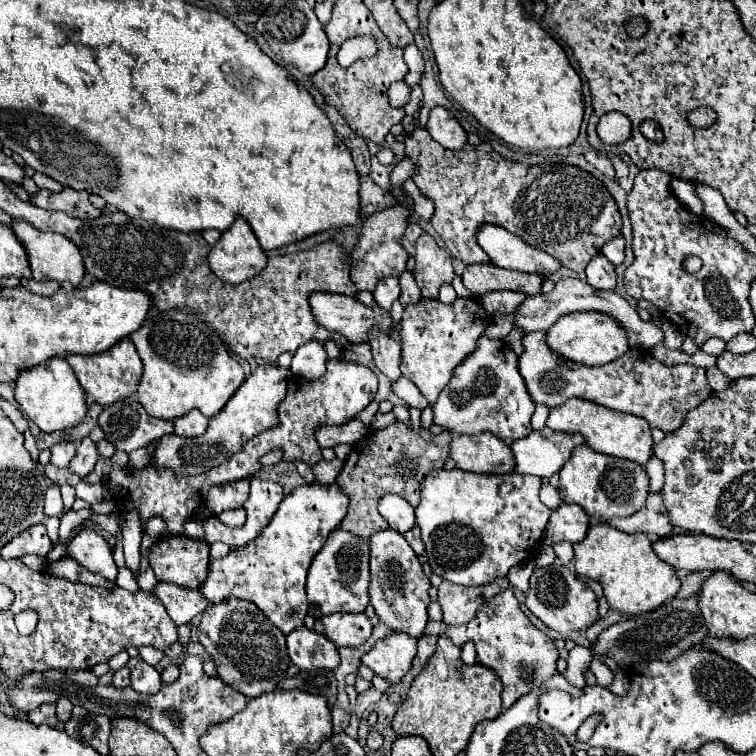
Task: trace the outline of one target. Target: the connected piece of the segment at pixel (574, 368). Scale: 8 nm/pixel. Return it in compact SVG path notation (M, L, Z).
M545 331L527 333L523 337L523 347L525 349L519 355L521 377L525 379L533 403L547 405L549 409L563 405L571 397L577 397L615 411L633 413L647 419L651 427L657 427L663 433L673 433L683 423L687 411L695 409L713 393L707 385L705 369L687 363L665 365L657 361L649 351L629 349L623 357L607 365L587 367L549 351L545 343Z

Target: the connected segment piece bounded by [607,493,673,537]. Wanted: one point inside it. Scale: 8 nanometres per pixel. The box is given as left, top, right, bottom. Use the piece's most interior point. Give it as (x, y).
(652, 518)

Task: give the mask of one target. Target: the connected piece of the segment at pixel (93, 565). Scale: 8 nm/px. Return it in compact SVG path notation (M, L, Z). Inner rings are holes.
M85 529L73 539L67 547L67 555L73 557L91 573L103 575L105 579L111 579L111 581L115 581L117 577L117 565L113 561L109 543L103 535L99 535L93 529Z

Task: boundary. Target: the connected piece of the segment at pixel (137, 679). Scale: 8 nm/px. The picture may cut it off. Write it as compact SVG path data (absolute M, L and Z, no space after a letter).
M131 657L127 667L131 669L131 687L135 691L152 695L161 689L161 675L157 673L155 667L147 665L143 659L139 657Z

